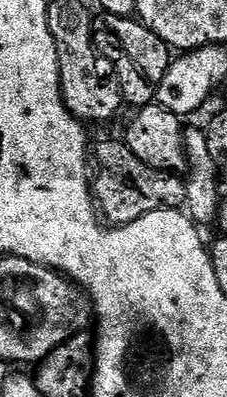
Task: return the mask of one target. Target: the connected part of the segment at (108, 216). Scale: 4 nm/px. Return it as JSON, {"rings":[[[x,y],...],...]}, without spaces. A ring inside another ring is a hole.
{"rings":[[[124,141],[105,142],[98,150],[96,147],[95,166],[91,189],[106,223],[126,226],[156,210],[181,210],[185,205],[187,188],[184,177],[143,164]]]}

